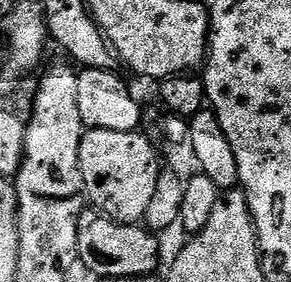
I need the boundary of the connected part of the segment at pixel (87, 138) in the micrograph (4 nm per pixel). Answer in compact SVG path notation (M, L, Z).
M88 130L81 139L79 163L83 171L85 195L92 208L123 225L144 222L151 195L155 195L159 166L152 143L141 131Z

